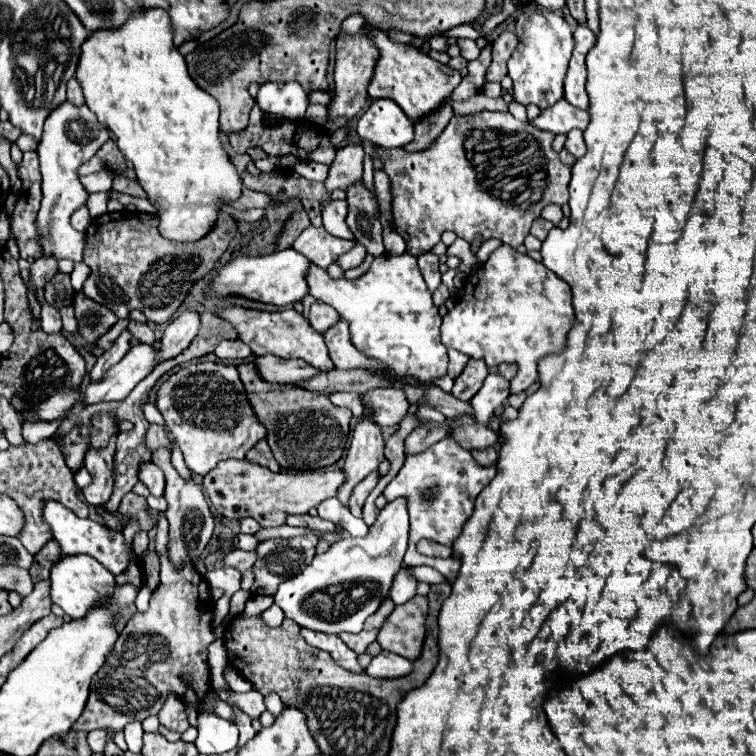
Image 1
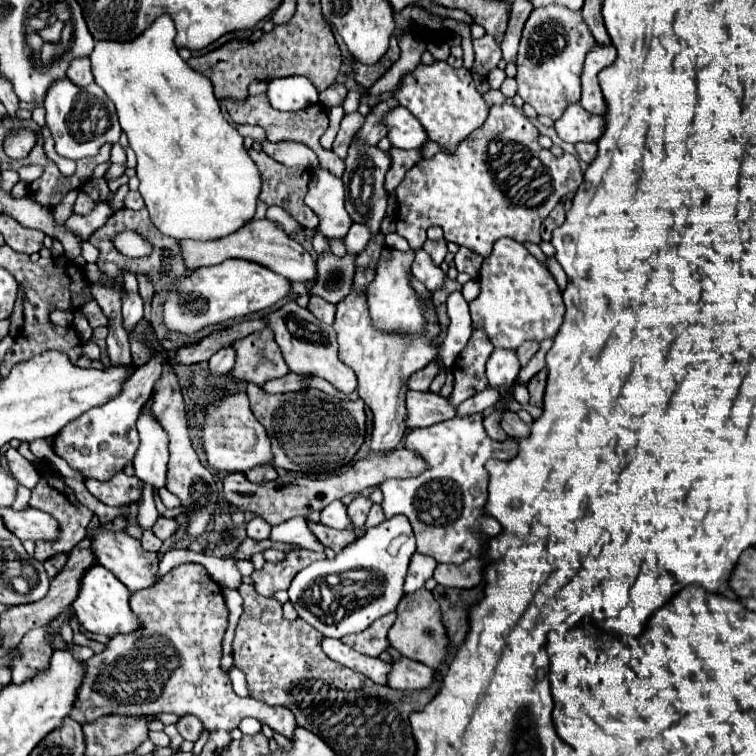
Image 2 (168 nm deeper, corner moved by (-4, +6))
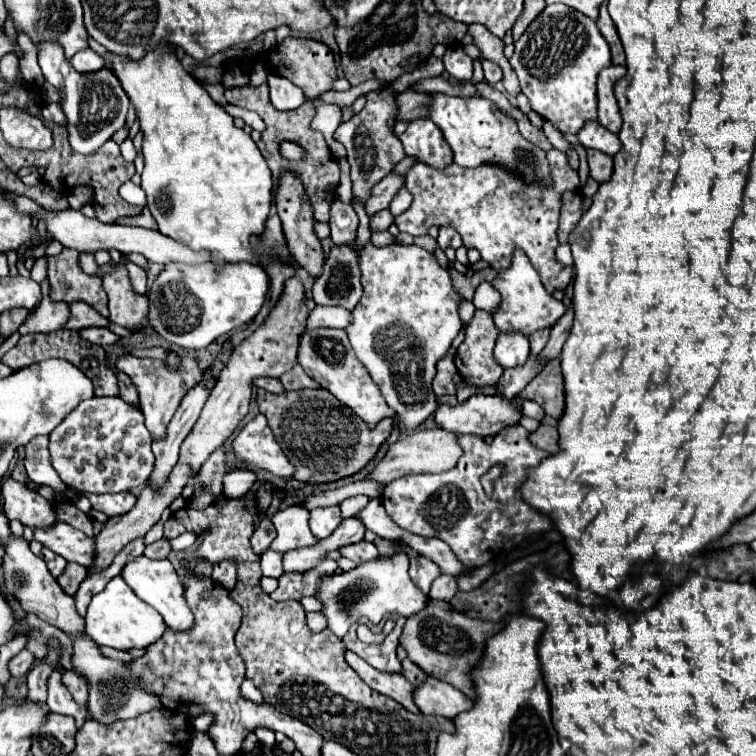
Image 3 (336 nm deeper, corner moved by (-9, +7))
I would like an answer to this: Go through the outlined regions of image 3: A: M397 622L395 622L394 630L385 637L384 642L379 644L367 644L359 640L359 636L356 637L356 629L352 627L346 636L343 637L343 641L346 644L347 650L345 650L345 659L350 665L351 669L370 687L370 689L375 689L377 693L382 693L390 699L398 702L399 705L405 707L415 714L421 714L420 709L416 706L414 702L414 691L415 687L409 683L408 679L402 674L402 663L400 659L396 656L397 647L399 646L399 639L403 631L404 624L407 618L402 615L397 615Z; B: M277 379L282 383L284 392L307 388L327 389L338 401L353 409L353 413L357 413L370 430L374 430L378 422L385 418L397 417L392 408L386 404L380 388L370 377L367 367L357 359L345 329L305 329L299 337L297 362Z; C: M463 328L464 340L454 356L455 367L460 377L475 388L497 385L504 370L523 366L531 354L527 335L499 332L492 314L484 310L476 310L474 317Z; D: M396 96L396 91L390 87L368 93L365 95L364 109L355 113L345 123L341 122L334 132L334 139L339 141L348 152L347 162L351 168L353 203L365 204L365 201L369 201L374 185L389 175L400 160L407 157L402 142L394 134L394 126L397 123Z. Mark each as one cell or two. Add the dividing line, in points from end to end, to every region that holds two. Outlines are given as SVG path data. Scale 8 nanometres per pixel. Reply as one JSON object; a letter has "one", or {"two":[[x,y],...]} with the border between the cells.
{"A":{"two":[[347,650],[352,650],[374,668],[384,672],[401,674]]},"B":{"two":[[297,361],[308,375],[319,387]]},"C":{"two":[[499,332],[495,340],[493,356],[504,369]]},"D":"one"}

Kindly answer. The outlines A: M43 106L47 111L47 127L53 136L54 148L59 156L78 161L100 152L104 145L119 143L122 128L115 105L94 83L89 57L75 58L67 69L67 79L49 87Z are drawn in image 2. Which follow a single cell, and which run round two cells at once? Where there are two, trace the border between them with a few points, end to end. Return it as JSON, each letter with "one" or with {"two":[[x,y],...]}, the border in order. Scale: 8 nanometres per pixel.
{"A":{"two":[[67,79],[74,85],[84,89],[93,83]]}}

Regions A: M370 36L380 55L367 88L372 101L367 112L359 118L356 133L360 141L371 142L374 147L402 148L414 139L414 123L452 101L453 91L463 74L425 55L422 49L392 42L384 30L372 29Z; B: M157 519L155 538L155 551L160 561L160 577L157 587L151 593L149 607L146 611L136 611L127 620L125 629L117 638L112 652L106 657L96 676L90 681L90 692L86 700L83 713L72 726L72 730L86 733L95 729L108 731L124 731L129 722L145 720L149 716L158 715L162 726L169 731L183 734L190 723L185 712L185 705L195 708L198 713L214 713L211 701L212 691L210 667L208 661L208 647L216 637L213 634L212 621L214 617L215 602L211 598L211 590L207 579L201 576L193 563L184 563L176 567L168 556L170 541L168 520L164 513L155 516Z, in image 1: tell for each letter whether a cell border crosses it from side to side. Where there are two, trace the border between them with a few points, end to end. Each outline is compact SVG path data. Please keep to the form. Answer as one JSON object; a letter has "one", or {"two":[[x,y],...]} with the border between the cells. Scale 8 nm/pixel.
{"A":{"two":[[372,100],[378,98],[391,99],[414,122]]},"B":{"two":[[184,705],[175,695],[171,694],[164,701],[158,715]]}}

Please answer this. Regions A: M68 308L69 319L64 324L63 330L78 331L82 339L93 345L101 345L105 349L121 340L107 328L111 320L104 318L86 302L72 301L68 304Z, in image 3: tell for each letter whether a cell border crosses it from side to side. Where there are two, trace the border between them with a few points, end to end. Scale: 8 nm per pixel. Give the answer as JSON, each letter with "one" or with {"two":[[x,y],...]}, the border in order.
{"A":{"two":[[106,328],[85,327],[78,331]]}}

